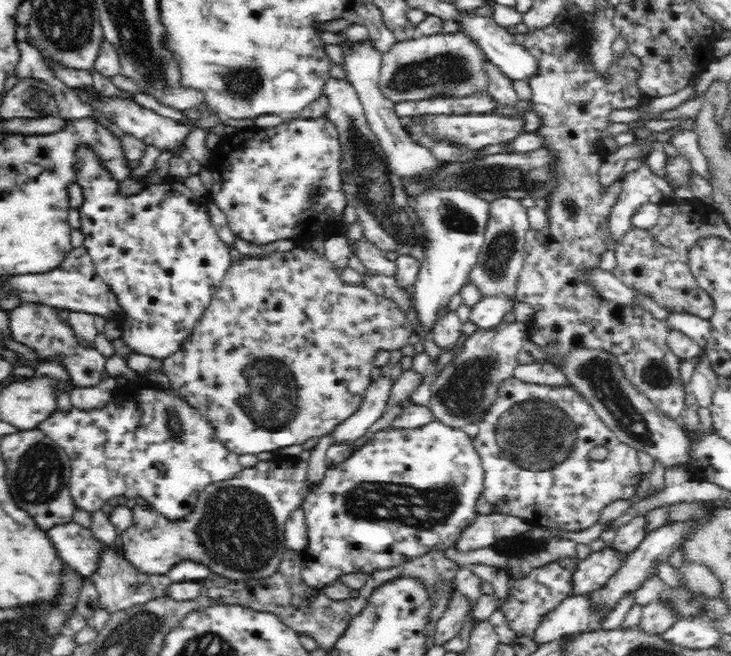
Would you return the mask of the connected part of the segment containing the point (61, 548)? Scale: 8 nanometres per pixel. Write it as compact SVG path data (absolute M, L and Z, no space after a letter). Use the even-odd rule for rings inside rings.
M68 521L44 531L63 562L74 567L80 575L90 576L101 547L101 542L92 535L90 529L78 522Z

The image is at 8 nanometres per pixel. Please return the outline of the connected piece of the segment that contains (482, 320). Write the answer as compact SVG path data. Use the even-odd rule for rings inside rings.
M482 297L478 304L470 307L468 320L479 329L489 329L503 320L503 316L512 311L517 302L508 301L504 297Z

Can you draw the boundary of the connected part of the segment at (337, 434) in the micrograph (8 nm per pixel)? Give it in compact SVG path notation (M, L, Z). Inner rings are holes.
M386 373L372 380L354 414L336 424L329 432L328 435L331 436L332 445L354 442L354 440L358 440L358 438L367 434L366 430L384 412L392 383L392 378Z

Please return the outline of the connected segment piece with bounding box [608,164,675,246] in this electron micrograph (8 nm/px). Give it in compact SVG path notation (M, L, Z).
M649 164L630 172L622 182L621 192L609 214L609 236L615 246L633 230L633 217L638 208L651 203L662 205L675 197L675 192L663 180L661 174L655 175Z

